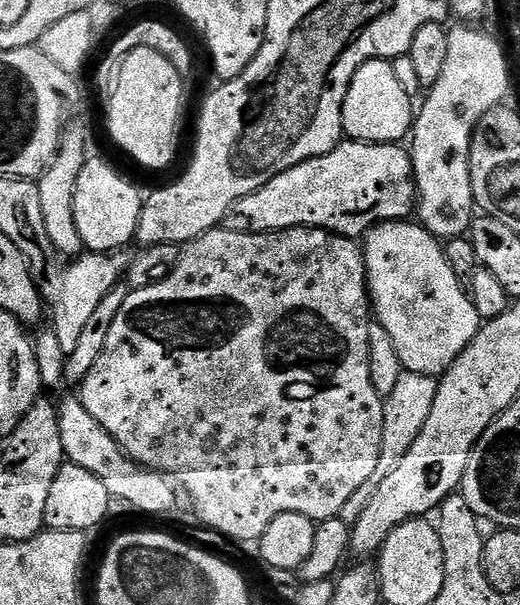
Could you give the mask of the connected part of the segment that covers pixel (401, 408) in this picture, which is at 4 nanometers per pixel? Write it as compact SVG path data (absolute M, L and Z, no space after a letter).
M405 370L402 377L398 377L396 386L391 393L383 396L382 453L378 457L378 469L374 469L370 481L366 481L366 485L362 485L362 489L358 489L358 493L354 493L354 497L350 497L350 501L346 501L346 505L342 505L339 519L351 525L358 521L358 517L362 517L362 512L366 509L370 497L374 497L374 489L378 489L378 485L382 485L382 481L386 481L389 473L394 473L394 469L398 469L398 461L402 461L402 457L406 457L410 445L414 445L414 441L418 441L418 433L422 433L422 425L426 425L426 421L430 418L434 397L438 397L437 376Z

